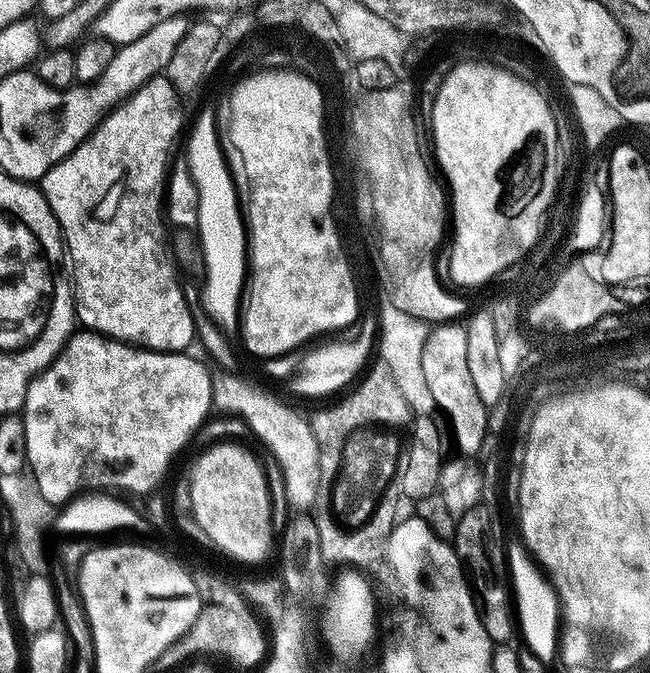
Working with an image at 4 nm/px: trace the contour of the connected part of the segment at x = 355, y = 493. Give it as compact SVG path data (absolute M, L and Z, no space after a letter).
M376 426L365 427L352 433L339 449L340 469L330 484L330 505L336 520L349 529L356 529L371 518L387 484L401 467L400 440L392 432Z

